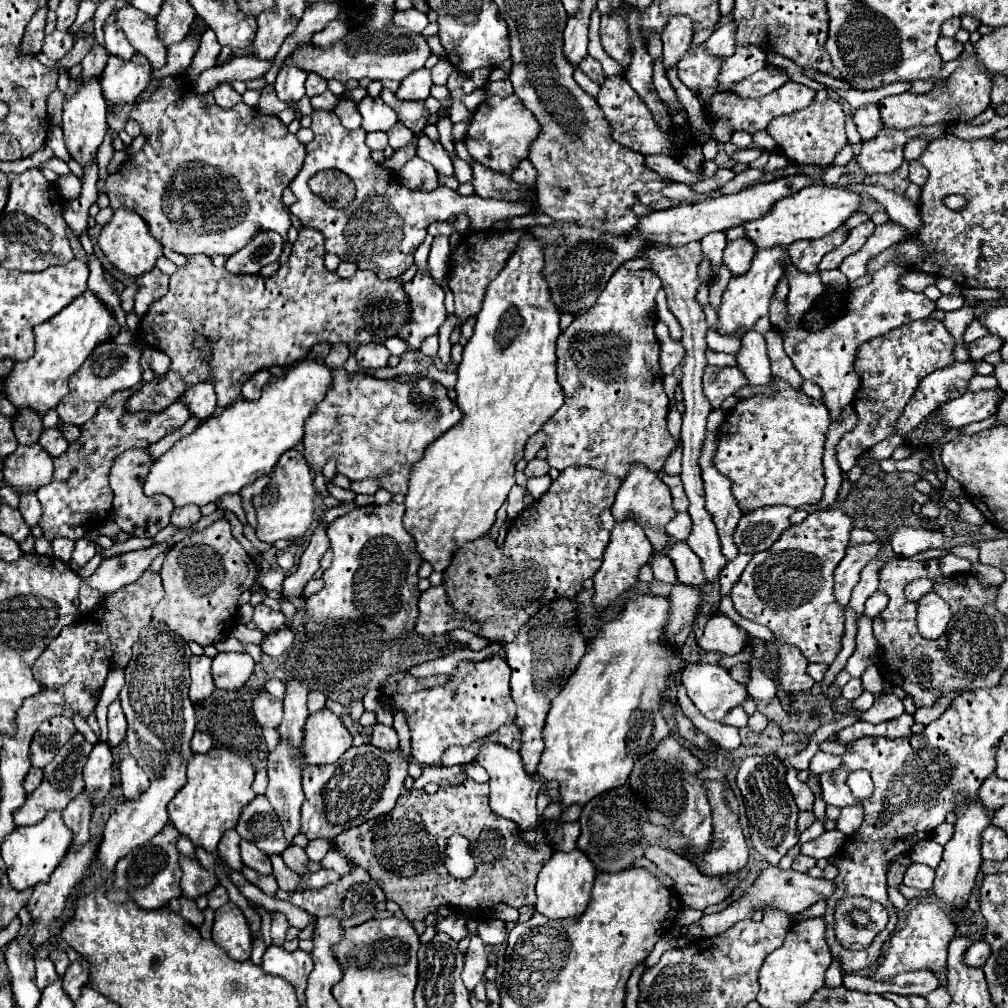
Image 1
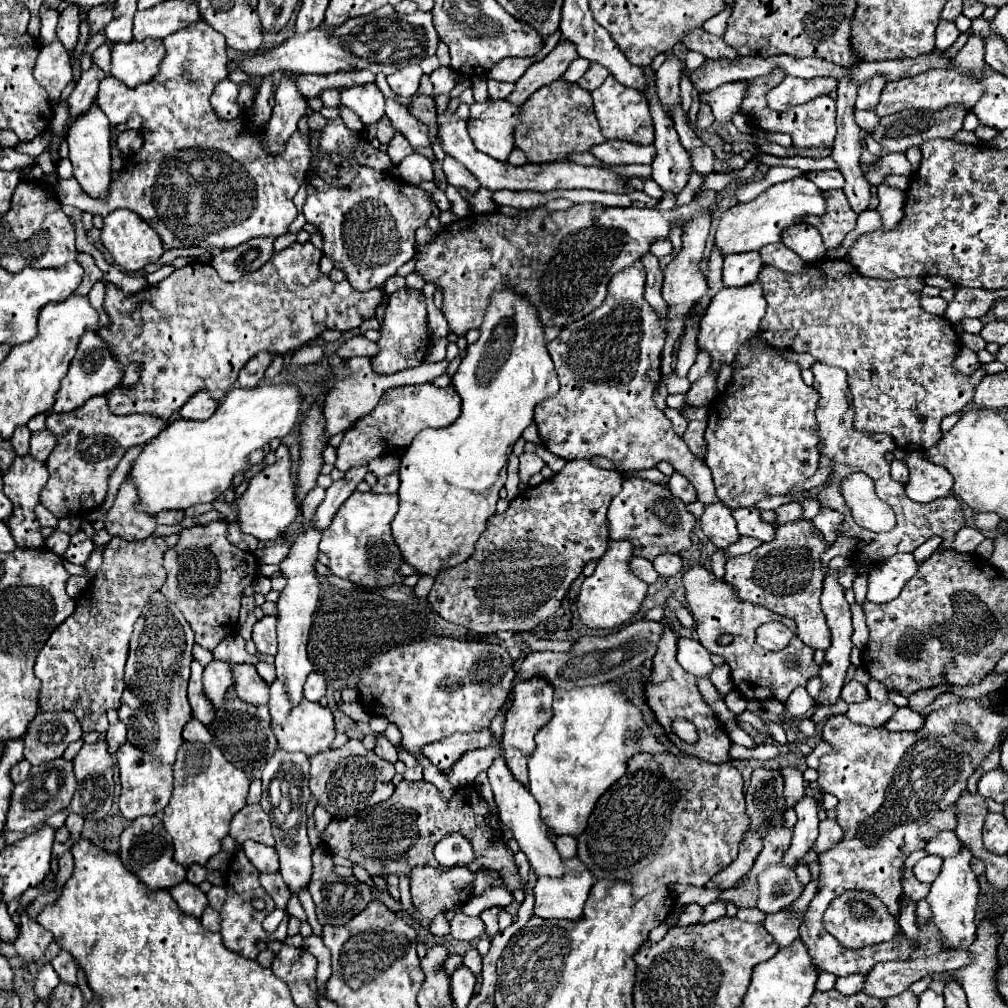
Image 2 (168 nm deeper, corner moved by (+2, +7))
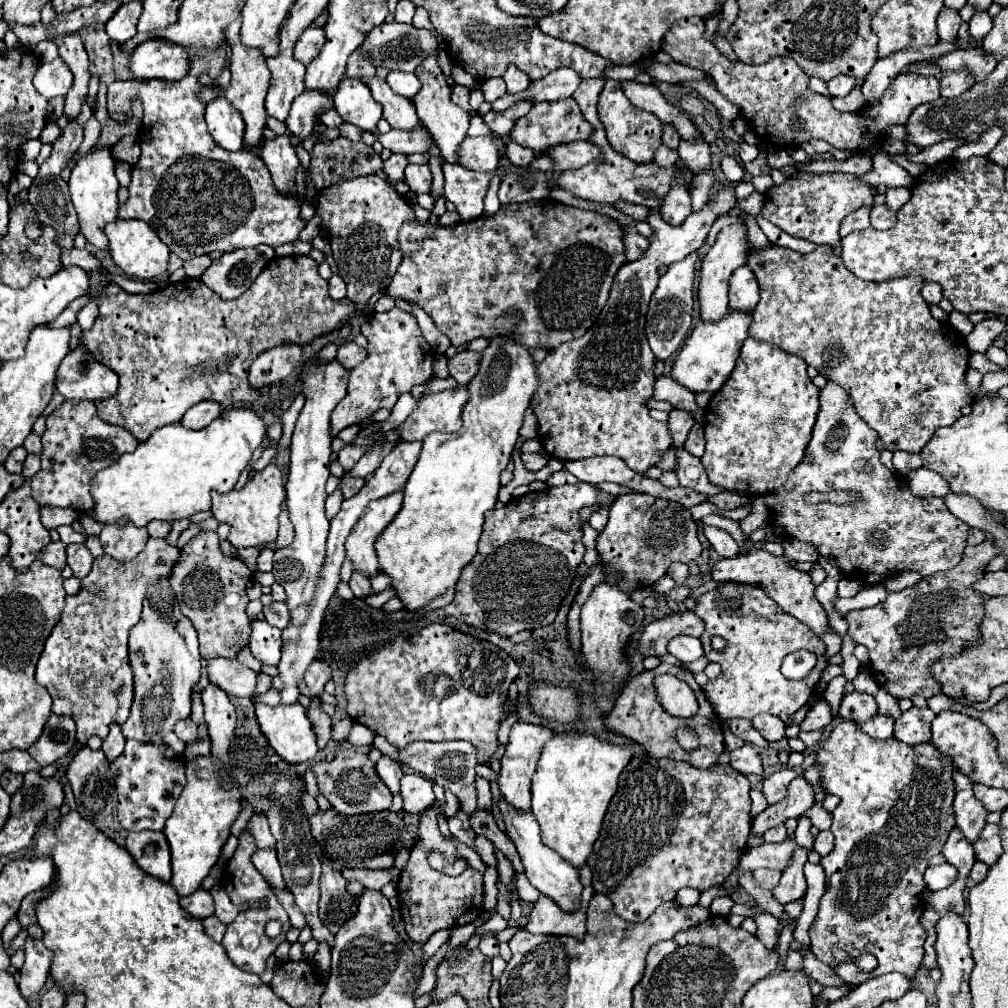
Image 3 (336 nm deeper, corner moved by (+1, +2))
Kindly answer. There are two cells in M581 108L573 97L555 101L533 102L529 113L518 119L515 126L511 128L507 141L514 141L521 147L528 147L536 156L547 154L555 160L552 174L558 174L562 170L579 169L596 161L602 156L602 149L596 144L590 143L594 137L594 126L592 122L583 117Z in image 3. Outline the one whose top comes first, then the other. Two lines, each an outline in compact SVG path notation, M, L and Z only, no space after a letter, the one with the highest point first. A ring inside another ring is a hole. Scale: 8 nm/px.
M573 97L555 101L533 102L529 113L518 119L511 128L507 141L514 141L521 147L528 147L536 156L556 148L558 145L574 144L575 141L590 141L594 137L592 122L583 117L581 108Z
M575 141L574 144L558 145L546 152L555 160L552 174L562 170L579 169L602 156L602 149L590 141Z

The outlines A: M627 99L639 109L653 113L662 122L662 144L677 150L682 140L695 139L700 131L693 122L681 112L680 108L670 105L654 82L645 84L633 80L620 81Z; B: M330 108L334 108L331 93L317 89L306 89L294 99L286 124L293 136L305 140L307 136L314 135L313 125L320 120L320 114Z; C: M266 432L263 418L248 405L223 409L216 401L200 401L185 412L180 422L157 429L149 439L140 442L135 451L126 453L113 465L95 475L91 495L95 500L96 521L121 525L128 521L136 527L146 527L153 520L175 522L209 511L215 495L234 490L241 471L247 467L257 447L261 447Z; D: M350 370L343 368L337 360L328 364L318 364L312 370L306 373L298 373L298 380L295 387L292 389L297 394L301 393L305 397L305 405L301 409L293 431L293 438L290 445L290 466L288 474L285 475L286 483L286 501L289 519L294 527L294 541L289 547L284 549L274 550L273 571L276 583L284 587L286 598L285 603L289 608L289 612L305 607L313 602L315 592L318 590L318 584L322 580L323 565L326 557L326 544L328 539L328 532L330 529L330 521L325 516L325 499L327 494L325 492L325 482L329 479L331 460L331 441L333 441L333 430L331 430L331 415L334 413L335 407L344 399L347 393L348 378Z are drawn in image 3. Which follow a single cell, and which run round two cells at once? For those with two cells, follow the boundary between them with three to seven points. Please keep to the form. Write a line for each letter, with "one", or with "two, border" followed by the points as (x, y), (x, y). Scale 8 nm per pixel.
A: two, border (662, 123), (669, 122), (682, 139)
B: one
C: two, border (223, 409), (202, 428), (187, 428), (179, 422)
D: one

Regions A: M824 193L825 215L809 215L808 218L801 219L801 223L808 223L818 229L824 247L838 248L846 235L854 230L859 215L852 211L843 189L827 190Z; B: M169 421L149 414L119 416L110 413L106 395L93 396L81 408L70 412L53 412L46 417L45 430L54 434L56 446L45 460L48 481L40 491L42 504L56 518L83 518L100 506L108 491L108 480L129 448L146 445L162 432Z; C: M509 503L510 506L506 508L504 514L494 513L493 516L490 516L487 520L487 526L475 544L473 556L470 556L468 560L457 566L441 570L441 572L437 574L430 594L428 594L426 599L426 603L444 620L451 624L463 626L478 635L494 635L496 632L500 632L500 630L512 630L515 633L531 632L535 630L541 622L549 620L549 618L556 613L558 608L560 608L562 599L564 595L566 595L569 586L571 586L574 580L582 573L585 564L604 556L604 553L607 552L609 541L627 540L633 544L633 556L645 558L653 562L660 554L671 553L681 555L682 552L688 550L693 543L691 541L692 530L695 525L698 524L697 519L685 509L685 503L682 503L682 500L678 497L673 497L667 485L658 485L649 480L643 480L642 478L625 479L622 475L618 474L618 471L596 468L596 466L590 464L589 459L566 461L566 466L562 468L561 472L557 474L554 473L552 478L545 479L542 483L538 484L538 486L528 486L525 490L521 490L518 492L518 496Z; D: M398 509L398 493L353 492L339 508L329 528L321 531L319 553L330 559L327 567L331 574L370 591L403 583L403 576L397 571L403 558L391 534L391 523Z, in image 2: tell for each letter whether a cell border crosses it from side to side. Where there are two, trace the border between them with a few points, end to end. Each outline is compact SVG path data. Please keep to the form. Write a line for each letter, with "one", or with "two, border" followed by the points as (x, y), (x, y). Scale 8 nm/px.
A: one
B: one
C: two, border (624, 478), (618, 493), (611, 500), (607, 508), (606, 518), (609, 540)
D: one

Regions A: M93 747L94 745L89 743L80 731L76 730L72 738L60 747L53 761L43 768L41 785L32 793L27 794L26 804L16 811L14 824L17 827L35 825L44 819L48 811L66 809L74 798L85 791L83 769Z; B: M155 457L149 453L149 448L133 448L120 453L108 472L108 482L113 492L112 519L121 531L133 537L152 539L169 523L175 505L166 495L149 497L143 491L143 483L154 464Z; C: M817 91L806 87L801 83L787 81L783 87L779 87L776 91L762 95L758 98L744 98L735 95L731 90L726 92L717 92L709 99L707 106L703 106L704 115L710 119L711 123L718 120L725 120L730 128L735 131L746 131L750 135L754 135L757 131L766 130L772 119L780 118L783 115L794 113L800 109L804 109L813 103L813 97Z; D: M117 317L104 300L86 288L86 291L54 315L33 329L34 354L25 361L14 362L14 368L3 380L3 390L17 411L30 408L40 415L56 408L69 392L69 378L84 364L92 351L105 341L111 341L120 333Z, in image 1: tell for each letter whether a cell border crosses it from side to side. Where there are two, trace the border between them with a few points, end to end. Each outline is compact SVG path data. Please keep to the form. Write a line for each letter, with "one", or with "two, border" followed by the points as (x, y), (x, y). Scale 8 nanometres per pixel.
A: one
B: one
C: one
D: one

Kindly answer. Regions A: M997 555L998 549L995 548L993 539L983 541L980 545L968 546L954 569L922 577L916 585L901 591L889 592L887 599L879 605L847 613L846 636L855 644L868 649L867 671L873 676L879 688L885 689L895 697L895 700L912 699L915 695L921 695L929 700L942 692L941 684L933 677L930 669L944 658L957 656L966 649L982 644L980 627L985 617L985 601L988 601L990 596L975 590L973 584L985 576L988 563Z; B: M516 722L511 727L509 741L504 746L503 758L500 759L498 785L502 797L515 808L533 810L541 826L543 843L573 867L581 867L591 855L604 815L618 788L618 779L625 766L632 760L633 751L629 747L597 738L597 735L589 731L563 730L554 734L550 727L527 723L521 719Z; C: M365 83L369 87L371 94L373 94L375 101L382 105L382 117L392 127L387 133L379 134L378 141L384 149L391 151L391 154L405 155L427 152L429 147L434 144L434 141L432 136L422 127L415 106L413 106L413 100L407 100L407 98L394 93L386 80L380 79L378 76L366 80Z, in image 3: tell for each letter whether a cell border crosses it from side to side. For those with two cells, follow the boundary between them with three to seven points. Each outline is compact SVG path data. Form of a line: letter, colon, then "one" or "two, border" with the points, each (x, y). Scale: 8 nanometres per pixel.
A: one
B: two, border (554, 734), (541, 748), (536, 760), (530, 785), (531, 809)
C: two, border (420, 124), (411, 130), (392, 129)

